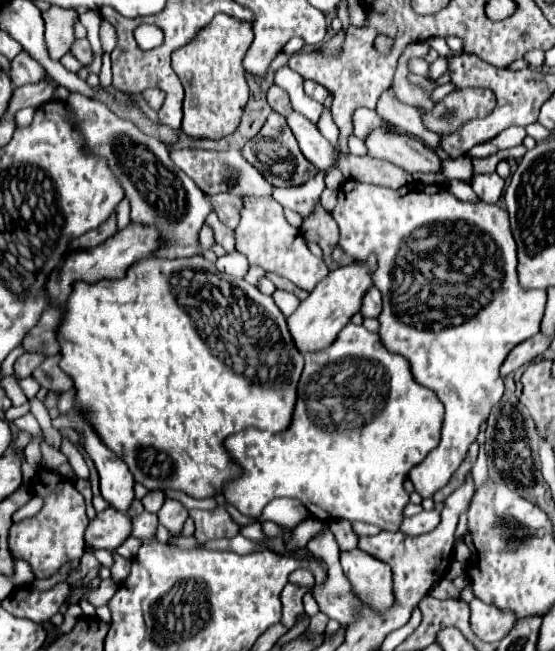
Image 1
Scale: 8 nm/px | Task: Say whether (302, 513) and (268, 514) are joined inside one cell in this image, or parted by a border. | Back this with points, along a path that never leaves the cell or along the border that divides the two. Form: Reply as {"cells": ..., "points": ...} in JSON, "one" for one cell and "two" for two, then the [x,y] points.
{"cells":"one","points":[[285,512]]}

